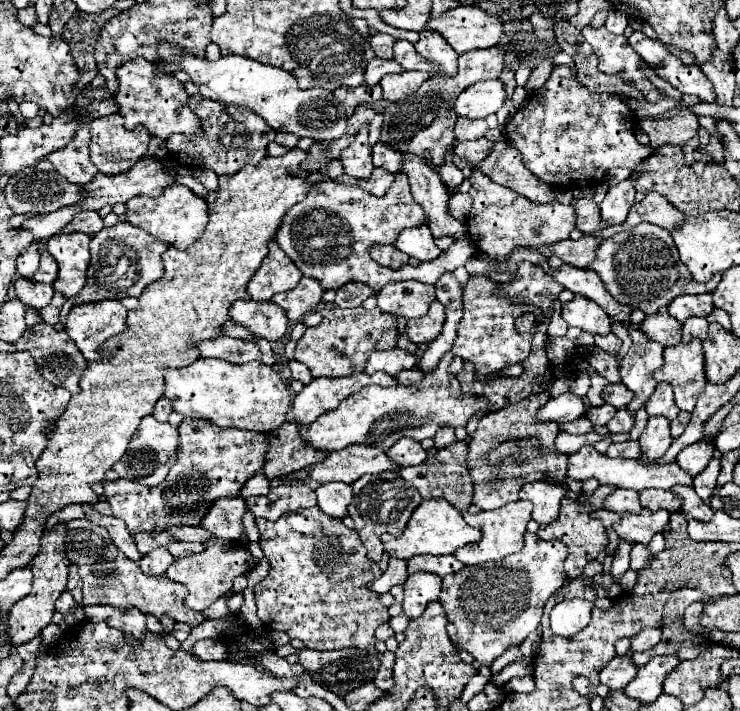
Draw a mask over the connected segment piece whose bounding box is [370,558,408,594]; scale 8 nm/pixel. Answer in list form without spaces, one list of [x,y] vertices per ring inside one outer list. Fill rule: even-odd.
[[[390,558],[388,562],[388,568],[384,570],[384,574],[370,582],[370,590],[376,592],[376,594],[384,594],[388,592],[392,586],[396,584],[404,584],[408,578],[408,572],[406,572],[406,560],[400,560],[400,558]]]

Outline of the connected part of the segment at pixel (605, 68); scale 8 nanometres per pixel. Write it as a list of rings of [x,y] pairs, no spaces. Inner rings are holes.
[[[590,24],[582,28],[582,36],[594,48],[600,72],[618,74],[620,78],[636,84],[640,92],[650,94],[650,102],[656,102],[660,98],[660,92],[638,68],[642,58],[634,52],[634,48],[628,44],[624,36],[614,36],[606,28],[594,28]]]

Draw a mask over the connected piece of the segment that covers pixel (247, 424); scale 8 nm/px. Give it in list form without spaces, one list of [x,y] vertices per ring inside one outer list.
[[[198,358],[180,370],[164,372],[164,396],[172,402],[174,412],[182,416],[200,416],[222,428],[244,428],[254,432],[270,432],[288,418],[292,394],[288,384],[276,370],[264,362],[228,364],[214,358]]]

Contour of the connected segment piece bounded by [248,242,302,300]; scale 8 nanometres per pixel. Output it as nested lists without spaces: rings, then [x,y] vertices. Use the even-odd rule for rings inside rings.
[[[272,242],[268,256],[262,260],[260,268],[248,282],[248,294],[252,300],[270,300],[274,294],[294,288],[300,278],[302,272],[296,268],[296,264],[292,264],[278,244]]]

